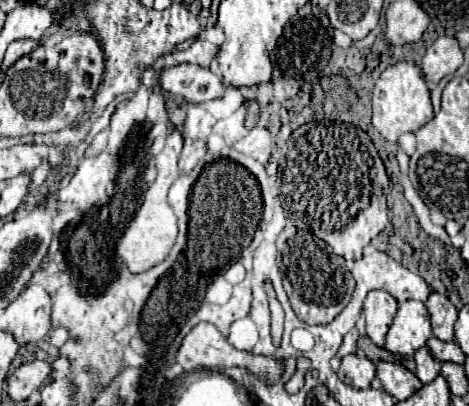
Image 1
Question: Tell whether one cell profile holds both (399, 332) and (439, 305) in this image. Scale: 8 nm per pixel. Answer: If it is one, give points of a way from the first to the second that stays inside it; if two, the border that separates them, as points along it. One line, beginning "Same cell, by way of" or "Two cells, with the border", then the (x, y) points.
Two cells, with the border (425, 303), (425, 306), (429, 311), (433, 337)

